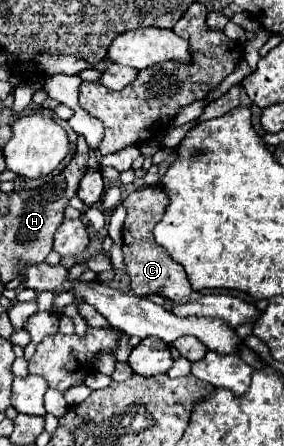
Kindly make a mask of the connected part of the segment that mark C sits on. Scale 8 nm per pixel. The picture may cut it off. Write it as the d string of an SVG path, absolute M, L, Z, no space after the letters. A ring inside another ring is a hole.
M153 185L153 187L141 187L133 193L129 193L123 201L127 209L127 219L123 225L123 261L125 261L125 271L131 279L131 289L135 295L145 297L153 293L161 293L163 297L171 299L173 303L185 303L191 295L191 285L189 279L183 271L183 267L161 247L157 245L153 237L153 227L161 221L167 205L169 205L169 195L165 193L163 187Z

